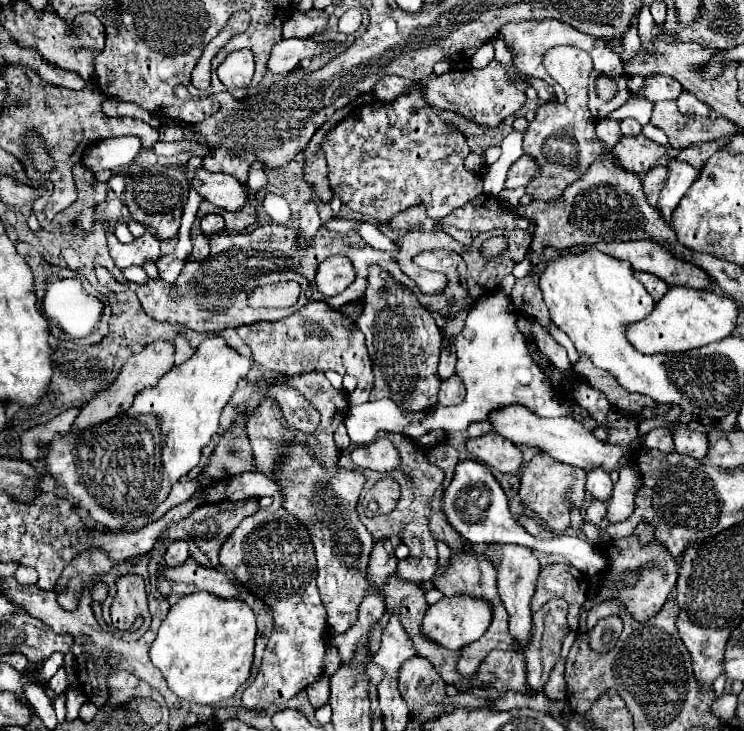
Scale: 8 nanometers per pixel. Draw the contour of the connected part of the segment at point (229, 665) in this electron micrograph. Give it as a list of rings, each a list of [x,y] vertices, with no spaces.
[[[194,593],[184,595],[176,605],[170,607],[150,647],[150,659],[162,671],[170,691],[174,691],[180,699],[194,701],[200,705],[216,705],[220,701],[230,699],[236,693],[236,689],[248,679],[254,655],[254,639],[256,619],[246,603],[238,599],[212,597],[208,593]]]

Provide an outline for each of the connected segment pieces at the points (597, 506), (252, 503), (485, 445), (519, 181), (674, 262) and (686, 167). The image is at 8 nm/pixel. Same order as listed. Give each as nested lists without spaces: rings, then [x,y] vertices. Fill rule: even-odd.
[[[592,501],[588,507],[586,507],[586,513],[584,513],[584,519],[586,521],[592,521],[594,525],[600,523],[606,515],[606,503],[604,501]]]
[[[250,497],[250,499],[244,499],[244,501],[232,501],[230,505],[226,505],[226,501],[220,501],[216,505],[200,505],[198,509],[194,509],[192,515],[184,517],[182,521],[172,523],[172,527],[168,529],[170,531],[168,535],[170,535],[170,539],[186,539],[188,543],[196,543],[198,551],[208,557],[206,567],[214,569],[218,565],[218,555],[220,555],[224,541],[232,535],[232,531],[238,527],[238,523],[244,517],[256,513],[258,509],[260,509],[260,505],[258,505],[256,497]]]
[[[490,431],[480,437],[472,437],[466,441],[466,451],[482,461],[488,467],[494,467],[502,473],[518,473],[522,463],[522,451],[502,435]]]
[[[522,155],[520,159],[516,159],[510,169],[508,169],[508,177],[506,177],[506,187],[514,189],[514,187],[526,187],[530,183],[532,177],[536,177],[538,173],[538,165],[534,159],[530,159],[530,155]]]
[[[612,241],[612,243],[596,243],[594,247],[616,259],[630,261],[636,271],[646,271],[646,273],[658,275],[668,285],[686,285],[686,287],[696,287],[696,289],[708,289],[712,285],[712,279],[708,273],[704,273],[704,269],[698,269],[696,265],[690,265],[688,261],[674,257],[666,247],[662,247],[656,241]]]
[[[670,157],[666,161],[666,169],[668,169],[668,181],[666,181],[666,187],[662,189],[662,197],[658,201],[658,207],[660,207],[662,217],[670,223],[672,211],[676,209],[676,205],[680,203],[680,199],[684,197],[684,193],[694,183],[694,179],[698,177],[700,171],[694,169],[686,161],[678,161],[676,157]]]

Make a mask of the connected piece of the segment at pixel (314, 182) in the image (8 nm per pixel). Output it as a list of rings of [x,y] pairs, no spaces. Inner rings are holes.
[[[346,105],[342,109],[338,109],[334,113],[334,117],[330,121],[326,121],[318,131],[316,135],[310,139],[308,147],[304,149],[304,181],[308,181],[308,185],[312,187],[312,193],[324,203],[324,205],[330,205],[332,201],[332,189],[328,185],[328,177],[326,177],[326,161],[324,161],[324,155],[320,155],[320,141],[326,133],[326,129],[332,129],[332,125],[336,125],[340,119],[344,119],[352,109]]]

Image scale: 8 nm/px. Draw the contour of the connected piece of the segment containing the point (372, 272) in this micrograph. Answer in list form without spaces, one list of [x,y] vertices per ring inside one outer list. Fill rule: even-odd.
[[[371,265],[368,269],[368,289],[364,295],[364,307],[360,317],[356,319],[358,329],[366,335],[366,345],[372,359],[372,371],[374,371],[374,387],[370,393],[370,401],[376,399],[392,399],[400,407],[404,407],[408,413],[420,413],[422,409],[430,409],[436,405],[438,389],[440,389],[440,377],[438,377],[438,357],[440,357],[440,329],[424,307],[420,307],[416,295],[384,269],[378,265]],[[386,287],[388,295],[380,295],[380,289]]]

